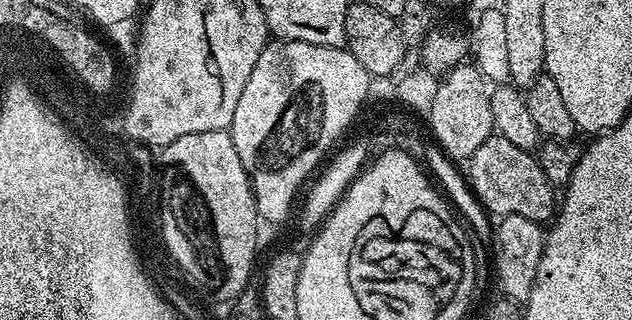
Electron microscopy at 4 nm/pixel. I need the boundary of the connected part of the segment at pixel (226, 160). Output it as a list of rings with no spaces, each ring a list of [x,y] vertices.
[[[228,131],[200,132],[199,134],[183,134],[183,138],[175,138],[167,149],[160,149],[159,154],[165,160],[181,160],[189,172],[193,172],[193,180],[205,188],[205,196],[209,196],[209,204],[213,204],[213,220],[217,220],[217,236],[221,236],[221,256],[225,256],[225,292],[246,291],[249,279],[253,276],[253,267],[257,264],[257,236],[259,237],[259,217],[257,200],[253,197],[253,186],[249,183],[249,175],[239,158],[239,150],[235,150],[235,142]]]

